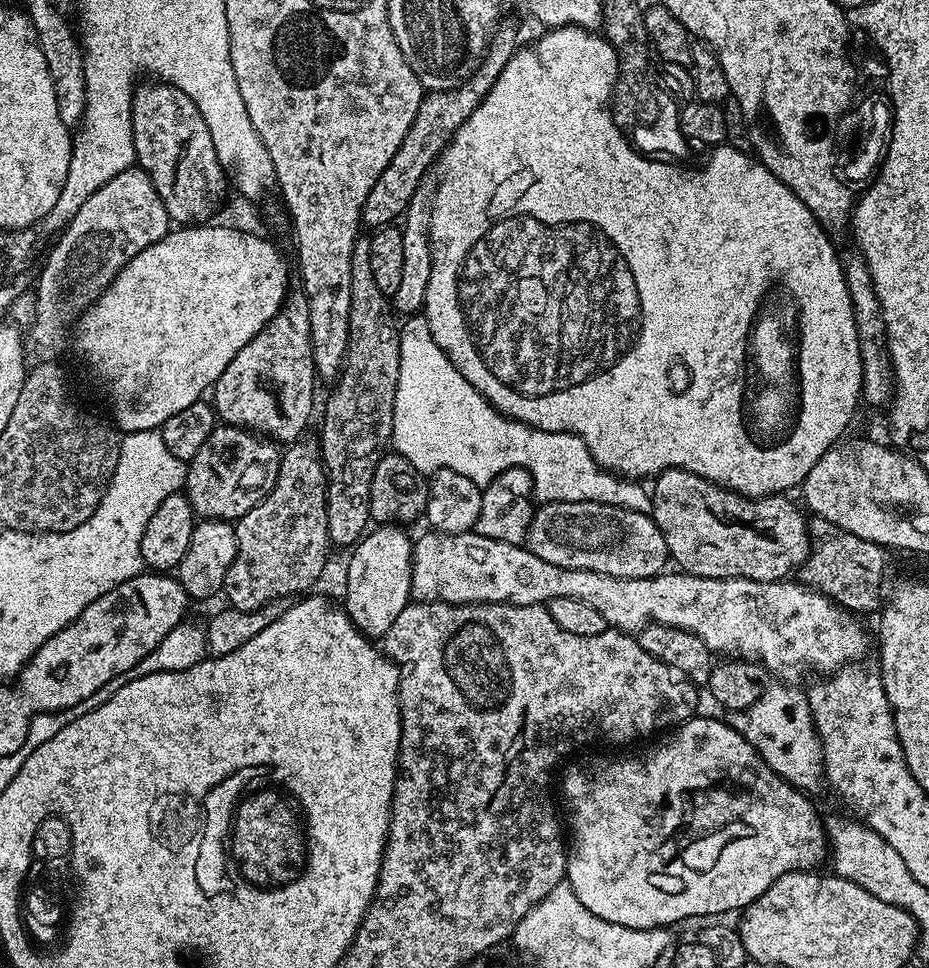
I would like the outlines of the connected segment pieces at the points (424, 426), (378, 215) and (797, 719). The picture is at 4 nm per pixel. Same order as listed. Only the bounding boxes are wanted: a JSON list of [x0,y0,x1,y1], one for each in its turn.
[[390,314,652,513],[362,20,518,229],[726,686,822,790]]

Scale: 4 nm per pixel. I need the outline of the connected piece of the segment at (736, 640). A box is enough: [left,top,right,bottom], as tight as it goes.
[412,530,868,682]

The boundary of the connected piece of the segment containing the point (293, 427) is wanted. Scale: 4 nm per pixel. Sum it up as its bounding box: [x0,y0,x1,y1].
[210,290,316,442]

